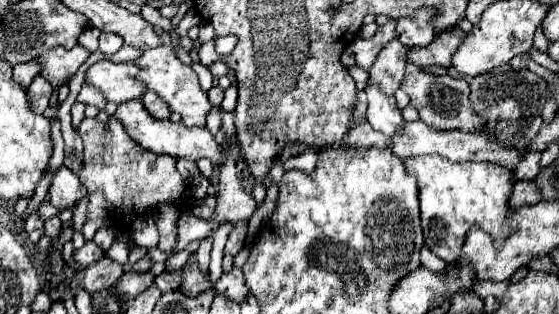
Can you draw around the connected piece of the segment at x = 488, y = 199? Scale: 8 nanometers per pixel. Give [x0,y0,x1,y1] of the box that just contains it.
[405,155,513,263]

